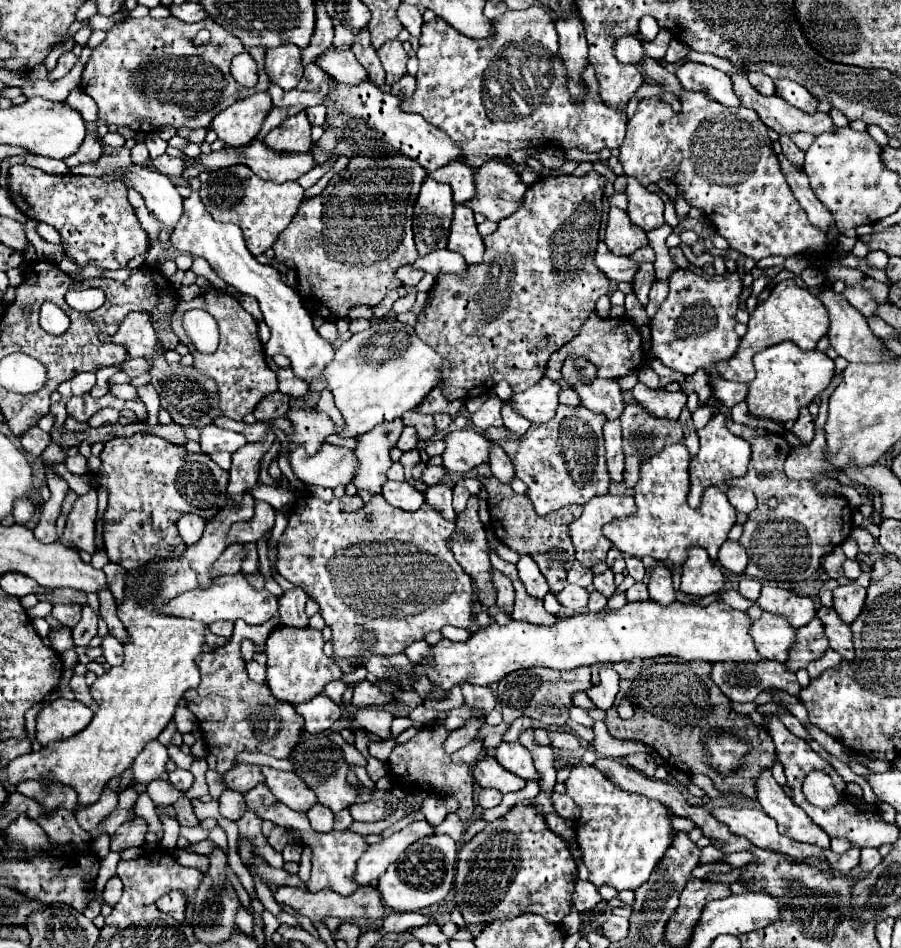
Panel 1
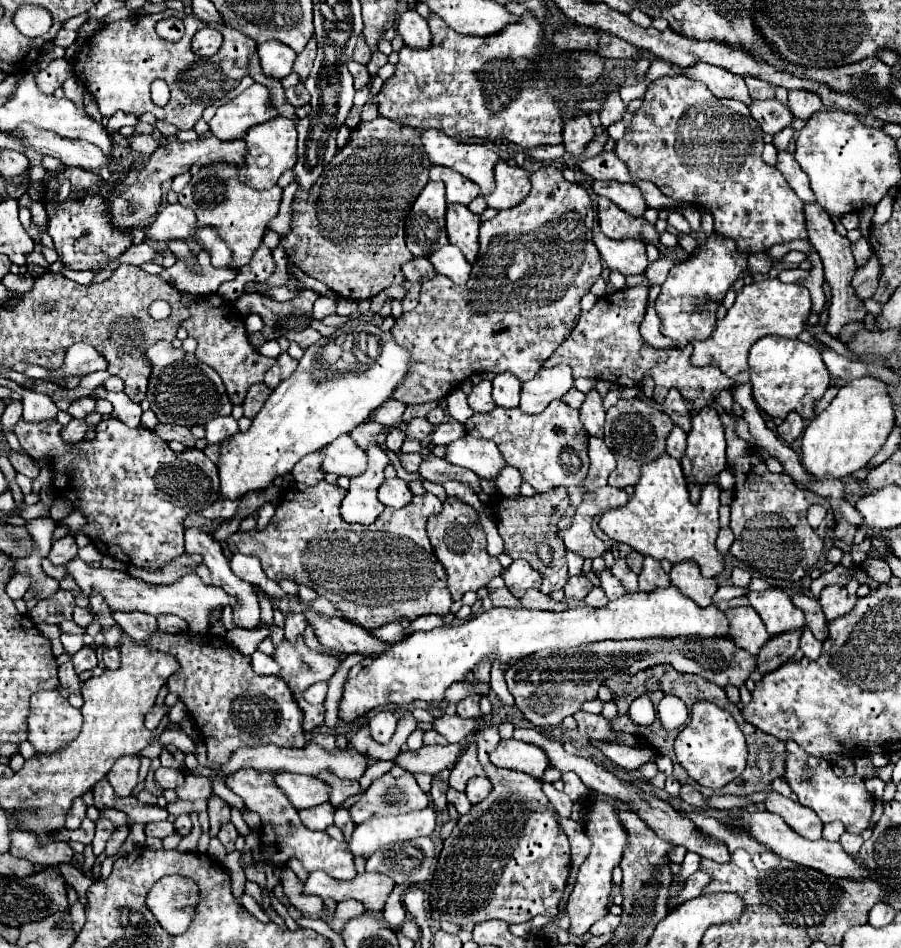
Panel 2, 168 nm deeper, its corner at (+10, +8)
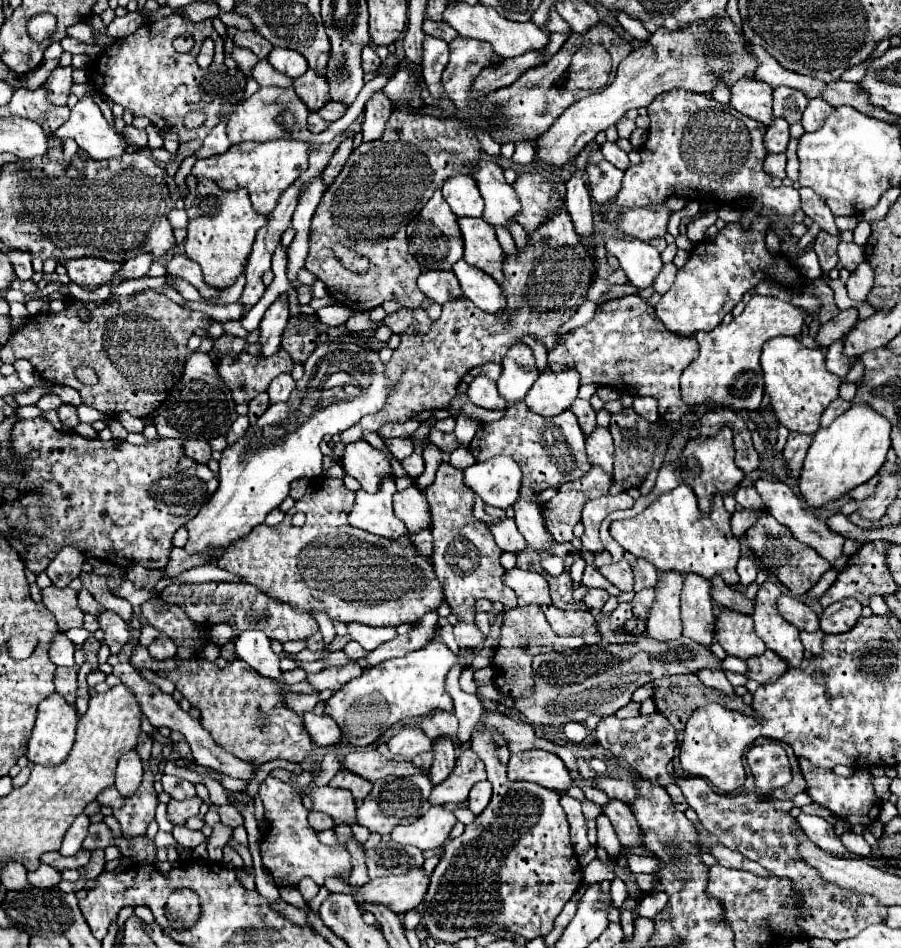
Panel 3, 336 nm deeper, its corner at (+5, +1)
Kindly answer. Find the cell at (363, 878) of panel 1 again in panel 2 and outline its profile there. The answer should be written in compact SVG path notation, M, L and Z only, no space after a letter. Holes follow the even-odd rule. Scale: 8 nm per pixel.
M426 807L420 811L406 813L406 815L374 817L354 829L350 851L352 855L370 857L370 853L382 845L432 835L434 829L436 829L436 809L434 807Z

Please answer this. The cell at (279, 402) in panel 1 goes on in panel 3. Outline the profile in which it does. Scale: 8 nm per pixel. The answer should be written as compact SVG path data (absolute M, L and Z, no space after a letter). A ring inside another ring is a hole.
M263 392L263 394L259 394L257 398L253 398L251 402L249 402L249 422L251 422L251 426L257 422L257 418L265 412L269 408L269 396Z

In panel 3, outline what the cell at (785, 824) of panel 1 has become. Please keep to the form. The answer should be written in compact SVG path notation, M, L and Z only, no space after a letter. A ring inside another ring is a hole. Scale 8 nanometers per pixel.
M799 814L797 818L799 822L799 828L805 832L805 836L817 844L819 848L831 852L831 854L849 854L847 848L841 844L841 840L835 836L833 832L833 826L825 820L825 818L819 818L819 816L807 816L807 814Z

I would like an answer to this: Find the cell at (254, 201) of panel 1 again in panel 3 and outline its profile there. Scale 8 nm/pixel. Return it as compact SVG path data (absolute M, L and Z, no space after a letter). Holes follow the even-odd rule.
M207 178L197 182L195 198L187 214L191 220L185 242L187 258L203 268L203 278L209 286L213 288L231 286L243 272L247 256L255 242L255 234L261 226L267 224L267 216L255 212L247 190L239 188L235 192L233 190L227 192Z

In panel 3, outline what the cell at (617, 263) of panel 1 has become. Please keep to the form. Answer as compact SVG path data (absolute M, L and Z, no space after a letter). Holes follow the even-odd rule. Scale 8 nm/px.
M611 236L605 242L605 250L619 260L629 282L637 288L651 286L663 268L659 252L649 242L637 238L627 240L621 236Z

